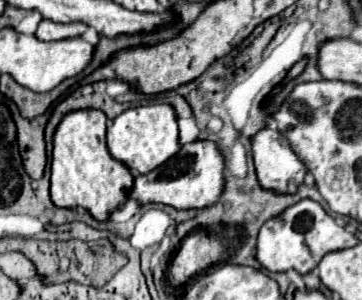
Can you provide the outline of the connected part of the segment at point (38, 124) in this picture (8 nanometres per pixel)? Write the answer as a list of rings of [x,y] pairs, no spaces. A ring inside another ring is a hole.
[[[48,114],[38,116],[34,120],[16,116],[18,146],[20,146],[22,160],[24,160],[24,170],[32,178],[42,178],[46,162],[48,162],[46,140],[44,140],[44,130],[46,130],[46,124],[48,124],[46,118],[48,118]]]

